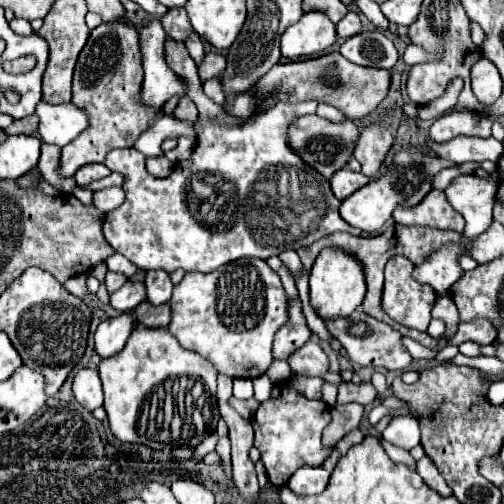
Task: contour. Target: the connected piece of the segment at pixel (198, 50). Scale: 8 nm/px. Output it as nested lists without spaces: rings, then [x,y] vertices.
[[[190,33],[190,37],[188,39],[184,39],[184,45],[186,45],[186,49],[190,51],[190,55],[194,57],[194,61],[198,63],[202,57],[204,57],[204,47],[202,47],[202,39],[200,39],[200,35],[198,33]]]

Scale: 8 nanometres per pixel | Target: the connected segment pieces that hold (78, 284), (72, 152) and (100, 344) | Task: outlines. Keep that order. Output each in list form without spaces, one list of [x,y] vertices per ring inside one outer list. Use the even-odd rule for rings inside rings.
[[[86,274],[75,275],[64,283],[64,287],[74,296],[83,299],[88,294],[86,280],[84,279],[87,279]]]
[[[126,21],[126,25],[100,25],[96,27],[88,43],[84,45],[72,81],[72,103],[86,111],[88,127],[74,141],[62,147],[60,173],[72,177],[82,165],[104,163],[106,153],[116,147],[132,147],[152,121],[158,119],[160,109],[140,103],[142,91],[142,59],[138,31]]]
[[[120,315],[106,319],[96,329],[96,353],[100,359],[108,359],[120,353],[132,333],[132,317]]]

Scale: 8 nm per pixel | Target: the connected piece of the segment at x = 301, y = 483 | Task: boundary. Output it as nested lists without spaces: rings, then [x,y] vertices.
[[[300,467],[286,483],[296,495],[318,495],[326,489],[330,473],[324,467]]]

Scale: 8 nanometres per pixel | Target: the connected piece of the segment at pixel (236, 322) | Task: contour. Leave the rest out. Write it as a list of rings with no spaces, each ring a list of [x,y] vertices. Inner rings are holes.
[[[242,257],[210,273],[186,273],[184,279],[174,287],[174,295],[170,299],[172,321],[168,325],[168,331],[184,349],[206,357],[218,369],[218,373],[254,379],[264,375],[274,361],[272,339],[274,333],[286,323],[286,305],[288,297],[284,293],[280,277],[268,267],[268,263],[258,257]]]

